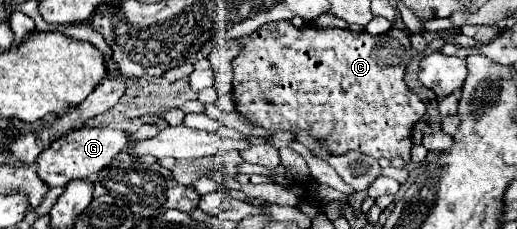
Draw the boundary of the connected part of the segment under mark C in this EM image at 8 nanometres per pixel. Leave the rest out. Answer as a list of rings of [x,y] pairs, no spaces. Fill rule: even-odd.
[[[277,21],[277,23],[269,23],[263,25],[259,29],[255,29],[251,35],[237,39],[241,45],[239,55],[231,61],[233,65],[233,101],[237,111],[253,125],[259,125],[263,129],[267,129],[269,133],[277,133],[277,131],[307,131],[313,139],[321,141],[327,151],[331,155],[345,155],[347,151],[359,151],[363,155],[369,157],[385,157],[385,159],[393,159],[393,157],[401,157],[403,161],[409,161],[409,151],[411,151],[411,129],[413,125],[421,119],[421,115],[425,113],[425,105],[423,101],[405,85],[403,81],[403,73],[405,73],[405,65],[413,59],[413,47],[409,41],[409,35],[405,31],[399,29],[391,29],[383,35],[369,35],[367,31],[349,31],[349,29],[337,29],[337,27],[315,27],[315,25],[303,25],[303,27],[295,27],[291,25],[291,21]]]

